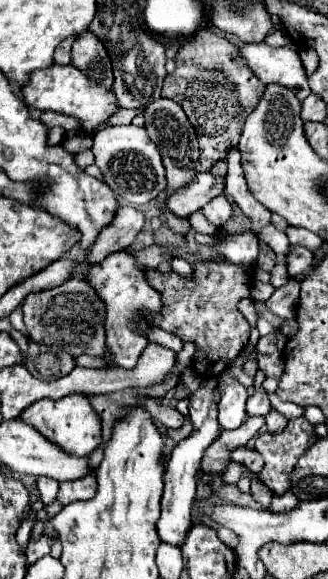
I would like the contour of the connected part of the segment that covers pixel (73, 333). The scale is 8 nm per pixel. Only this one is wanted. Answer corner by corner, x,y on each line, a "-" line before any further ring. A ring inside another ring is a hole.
74,276
52,290
28,294
22,304
22,312
26,330
34,342
38,340
38,344
48,348
66,350
72,356
106,356
106,306
102,306
102,298
94,294
94,288
86,282
86,278

